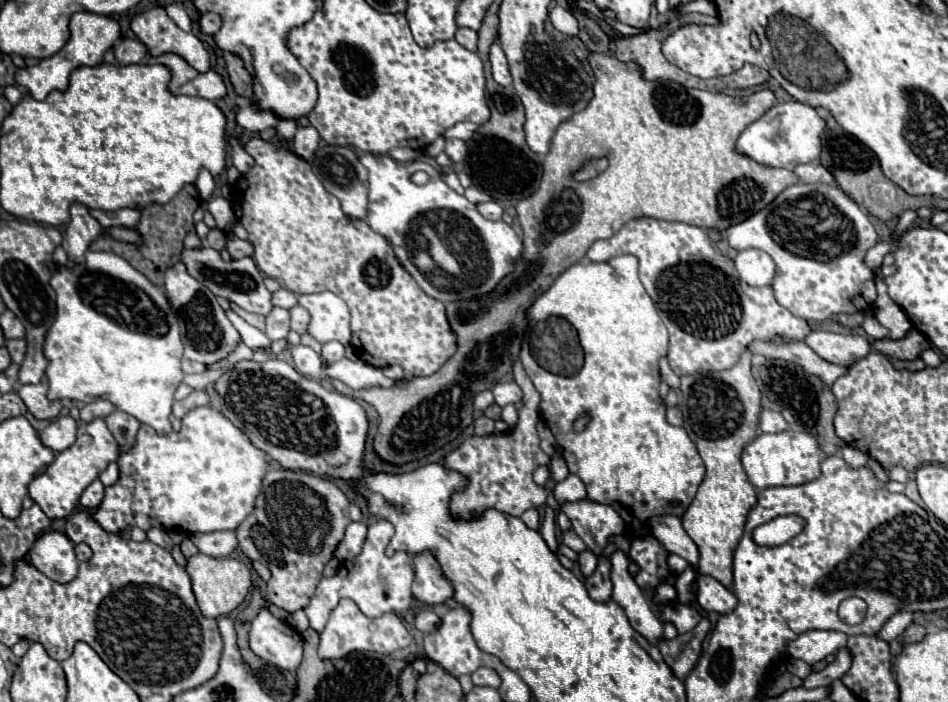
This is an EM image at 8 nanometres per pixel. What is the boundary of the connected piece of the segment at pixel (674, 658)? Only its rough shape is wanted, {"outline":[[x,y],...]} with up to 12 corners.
{"outline":[[704,617],[692,631],[672,641],[662,639],[658,649],[684,681],[696,665],[702,641],[712,629]]}

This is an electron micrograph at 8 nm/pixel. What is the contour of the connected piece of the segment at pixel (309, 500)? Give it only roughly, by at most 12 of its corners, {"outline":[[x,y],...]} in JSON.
{"outline":[[266,473],[236,537],[266,597],[310,603],[350,523],[330,479]]}

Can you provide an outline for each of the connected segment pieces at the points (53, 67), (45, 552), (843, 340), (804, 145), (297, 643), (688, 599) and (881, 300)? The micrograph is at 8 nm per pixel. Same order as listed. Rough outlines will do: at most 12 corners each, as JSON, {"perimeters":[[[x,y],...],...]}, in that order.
{"perimeters":[[[78,11],[70,39],[52,57],[16,73],[44,101],[64,91],[80,65],[102,63],[120,37],[108,15]],[[46,531],[30,563],[48,579],[72,581],[78,573],[74,545]],[[812,331],[804,341],[822,359],[848,367],[870,351],[862,337]],[[778,103],[738,137],[762,165],[820,163],[826,121],[810,105]],[[268,611],[252,621],[250,649],[292,673],[302,661],[296,631]],[[688,565],[676,577],[678,599],[692,603],[694,595],[690,585],[696,577],[694,567]],[[882,277],[876,279],[878,297],[873,312],[889,329],[891,339],[900,339],[912,327],[896,305]]]}

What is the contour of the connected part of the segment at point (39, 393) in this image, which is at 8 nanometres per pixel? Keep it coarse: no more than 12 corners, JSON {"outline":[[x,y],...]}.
{"outline":[[48,383],[22,385],[18,395],[38,420],[54,420],[61,401],[46,399]]}

